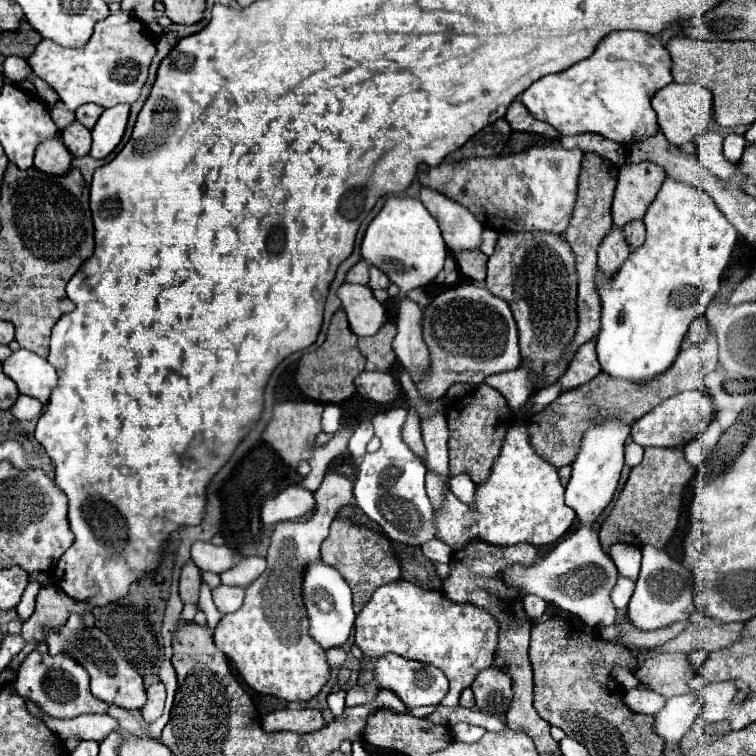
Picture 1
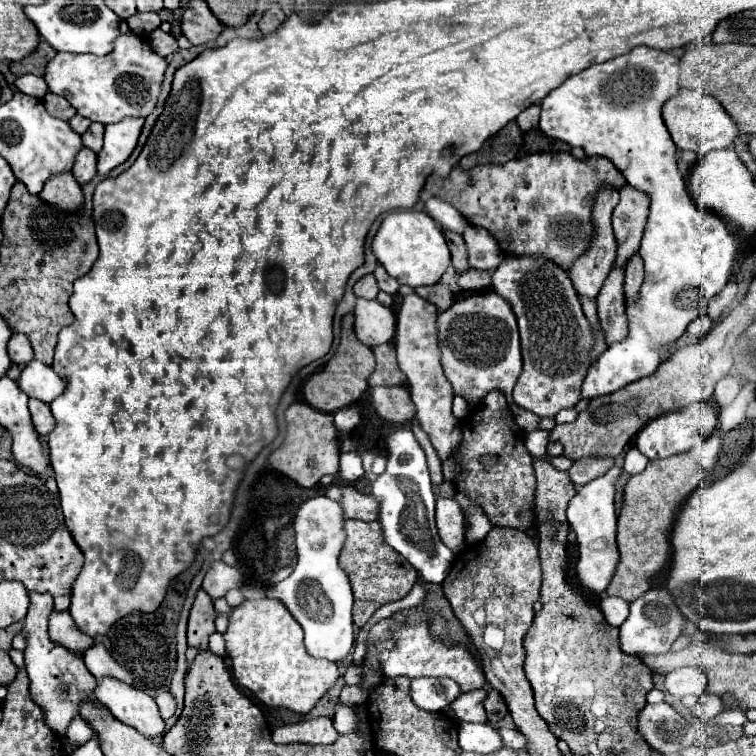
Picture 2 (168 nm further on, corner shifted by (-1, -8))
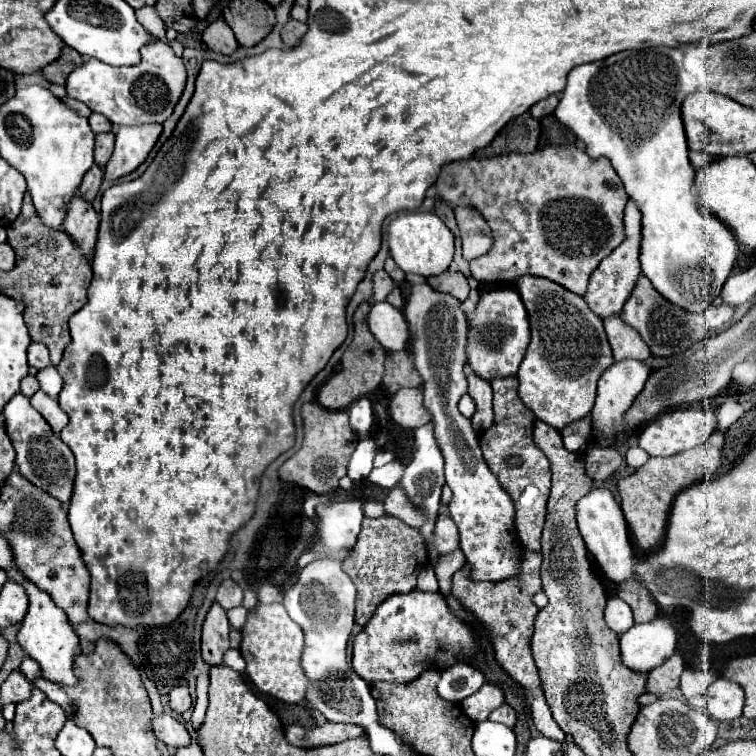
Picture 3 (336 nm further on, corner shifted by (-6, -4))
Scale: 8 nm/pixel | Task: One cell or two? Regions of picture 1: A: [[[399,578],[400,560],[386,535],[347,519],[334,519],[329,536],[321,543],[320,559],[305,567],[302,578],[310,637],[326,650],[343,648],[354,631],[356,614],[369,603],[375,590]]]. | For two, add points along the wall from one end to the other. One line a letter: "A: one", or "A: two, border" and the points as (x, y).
A: two, border (320, 559), (332, 566), (346, 580), (351, 592), (352, 607), (356, 613)

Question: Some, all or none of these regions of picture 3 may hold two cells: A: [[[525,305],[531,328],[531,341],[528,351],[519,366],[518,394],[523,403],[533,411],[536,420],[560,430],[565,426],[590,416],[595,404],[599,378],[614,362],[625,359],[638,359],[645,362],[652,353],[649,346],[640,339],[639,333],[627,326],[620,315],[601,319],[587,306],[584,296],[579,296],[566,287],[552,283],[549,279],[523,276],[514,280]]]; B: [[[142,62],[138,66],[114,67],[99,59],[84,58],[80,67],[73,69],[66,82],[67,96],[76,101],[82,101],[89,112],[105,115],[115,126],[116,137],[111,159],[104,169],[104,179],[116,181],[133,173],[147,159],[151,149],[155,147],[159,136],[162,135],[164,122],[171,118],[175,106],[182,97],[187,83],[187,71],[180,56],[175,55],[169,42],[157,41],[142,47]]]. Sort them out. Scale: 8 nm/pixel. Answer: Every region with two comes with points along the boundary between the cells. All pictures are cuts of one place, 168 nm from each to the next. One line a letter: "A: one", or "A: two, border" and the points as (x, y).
A: two, border (604, 320), (602, 322), (603, 328), (614, 361)
B: two, border (161, 124), (146, 123), (118, 125), (115, 127)

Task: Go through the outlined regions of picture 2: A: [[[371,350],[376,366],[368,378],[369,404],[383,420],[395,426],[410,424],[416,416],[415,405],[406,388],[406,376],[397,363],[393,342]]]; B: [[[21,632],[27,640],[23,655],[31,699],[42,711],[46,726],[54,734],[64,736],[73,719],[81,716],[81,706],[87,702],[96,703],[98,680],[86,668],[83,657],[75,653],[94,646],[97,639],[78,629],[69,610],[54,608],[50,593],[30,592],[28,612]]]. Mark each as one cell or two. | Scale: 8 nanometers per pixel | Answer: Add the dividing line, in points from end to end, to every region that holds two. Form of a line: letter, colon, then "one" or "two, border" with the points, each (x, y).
A: two, border (405, 385), (394, 384), (369, 387)
B: two, border (53, 607), (47, 616), (49, 638), (74, 653)

